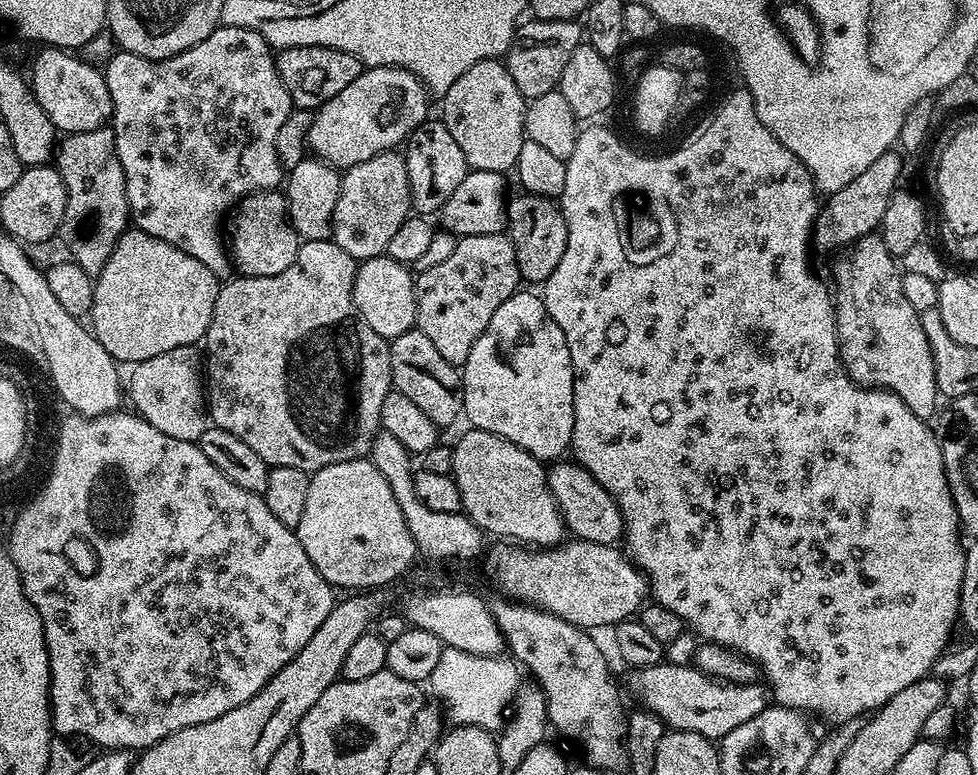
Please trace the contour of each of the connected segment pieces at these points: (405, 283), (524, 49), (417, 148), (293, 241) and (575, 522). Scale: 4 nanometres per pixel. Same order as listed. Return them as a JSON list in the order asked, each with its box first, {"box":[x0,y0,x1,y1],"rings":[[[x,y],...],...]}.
[{"box":[354,254,416,342],"rings":[[[386,254],[359,261],[354,295],[356,311],[366,326],[374,330],[374,334],[390,342],[396,336],[413,331],[416,322],[416,281],[409,265],[399,264]]]},{"box":[506,18,582,101],"rings":[[[528,18],[517,27],[512,38],[512,44],[508,47],[506,53],[506,63],[510,78],[514,78],[514,86],[518,86],[518,90],[523,94],[525,101],[538,98],[547,92],[557,91],[562,78],[562,70],[566,70],[566,62],[570,62],[570,54],[574,54],[574,50],[580,47],[582,43],[582,28],[581,25],[580,28],[578,25],[579,23],[576,20],[538,20]]]},{"box":[402,118,469,214],"rings":[[[429,118],[419,124],[411,134],[402,148],[402,155],[406,162],[406,170],[410,178],[410,190],[412,191],[412,207],[420,214],[439,213],[440,207],[458,190],[462,178],[466,178],[469,172],[468,163],[450,135],[446,130],[443,119]]]},{"box":[230,190,302,276],"rings":[[[269,190],[245,196],[235,205],[231,220],[230,259],[237,273],[246,276],[282,274],[282,270],[294,262],[302,241],[288,219],[288,205],[283,191]]]},{"box":[548,462,624,545],"rings":[[[556,462],[548,468],[548,485],[564,519],[564,527],[577,540],[615,545],[624,534],[624,519],[612,495],[581,464]]]}]

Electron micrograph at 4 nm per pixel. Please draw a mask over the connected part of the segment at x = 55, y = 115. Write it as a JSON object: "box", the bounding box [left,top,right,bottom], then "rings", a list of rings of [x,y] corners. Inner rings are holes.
{"box":[30,46,112,133],"rings":[[[44,46],[39,50],[41,52],[32,64],[32,76],[30,72],[32,93],[38,106],[46,110],[50,122],[54,122],[57,133],[85,132],[105,127],[112,118],[112,99],[110,90],[106,90],[103,71],[95,63],[79,60],[76,57],[79,55],[63,48]]]}

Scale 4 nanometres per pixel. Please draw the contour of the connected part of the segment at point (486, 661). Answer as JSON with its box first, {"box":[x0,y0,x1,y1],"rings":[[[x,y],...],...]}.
{"box":[426,648,518,730],"rings":[[[445,648],[426,684],[432,687],[433,694],[437,696],[435,699],[442,705],[447,719],[452,719],[453,725],[473,724],[479,728],[499,730],[504,727],[506,709],[518,691],[516,671],[517,665],[503,655],[475,656],[462,650]]]}

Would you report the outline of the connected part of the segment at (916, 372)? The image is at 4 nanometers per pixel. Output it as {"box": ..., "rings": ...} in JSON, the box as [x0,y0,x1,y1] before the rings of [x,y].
{"box":[832,234,937,418],"rings":[[[873,234],[862,237],[847,250],[841,251],[836,258],[832,276],[836,279],[834,303],[840,363],[848,371],[851,380],[861,388],[879,388],[885,392],[893,392],[898,398],[902,398],[902,402],[906,402],[906,406],[910,406],[913,414],[928,418],[932,411],[937,411],[934,358],[930,342],[926,342],[926,334],[922,331],[920,313],[914,310],[914,306],[910,306],[910,302],[906,302],[906,294],[902,294],[902,272],[898,267],[897,257],[892,256],[890,250],[886,250],[886,242],[879,234]]]}

